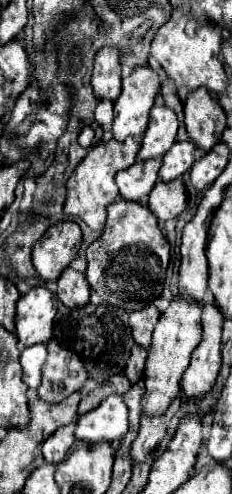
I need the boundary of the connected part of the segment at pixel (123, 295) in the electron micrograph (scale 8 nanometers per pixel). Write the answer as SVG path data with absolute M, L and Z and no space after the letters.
M121 198L113 204L109 204L105 230L87 248L87 272L85 272L85 276L87 276L87 282L91 284L91 288L95 288L107 304L125 308L127 312L135 312L135 310L141 310L143 306L151 304L157 296L161 296L167 266L169 266L169 242L159 230L157 216L151 214L151 210L147 206L141 206L139 202L125 202Z

